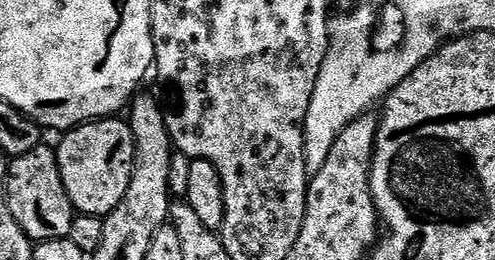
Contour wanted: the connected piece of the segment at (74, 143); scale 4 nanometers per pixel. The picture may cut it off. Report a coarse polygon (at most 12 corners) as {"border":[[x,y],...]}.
{"border":[[130,124],[64,132],[61,183],[76,214],[104,218],[129,191]]}

